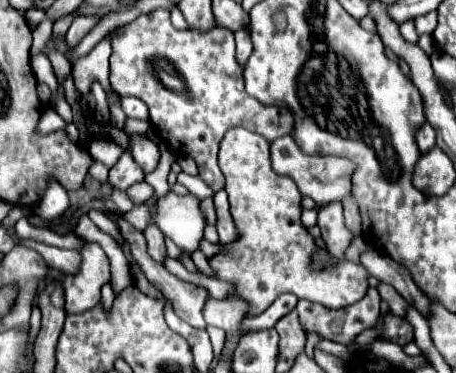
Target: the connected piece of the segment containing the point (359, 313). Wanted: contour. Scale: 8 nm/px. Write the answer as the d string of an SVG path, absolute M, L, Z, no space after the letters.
M371 287L367 295L359 303L355 303L355 307L327 309L319 303L299 299L297 313L307 331L317 331L329 341L351 345L355 343L355 337L359 333L363 333L365 329L377 323L379 303L381 303L381 297L377 289Z

